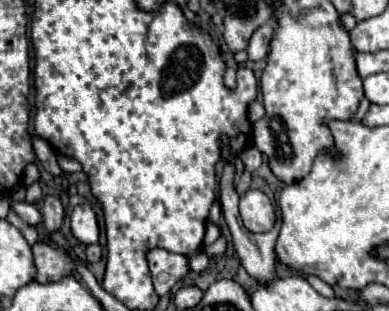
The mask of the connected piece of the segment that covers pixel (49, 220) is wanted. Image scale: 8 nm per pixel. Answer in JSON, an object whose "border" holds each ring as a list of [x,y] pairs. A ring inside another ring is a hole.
{"border":[[[46,196],[42,204],[42,216],[44,216],[44,228],[46,228],[46,238],[50,238],[54,232],[60,230],[64,222],[64,206],[58,196]]]}

